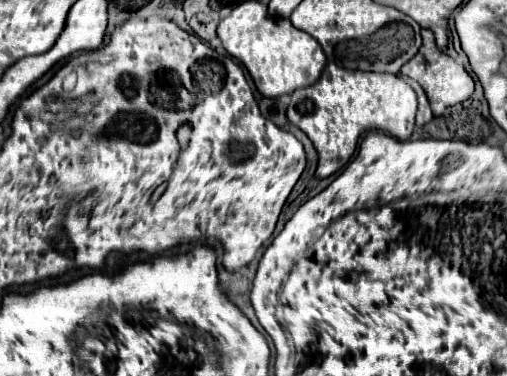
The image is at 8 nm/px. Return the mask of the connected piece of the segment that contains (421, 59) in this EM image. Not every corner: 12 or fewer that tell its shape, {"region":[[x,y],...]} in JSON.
{"region":[[422,31],[402,73],[422,85],[432,113],[474,93],[474,79]]}

